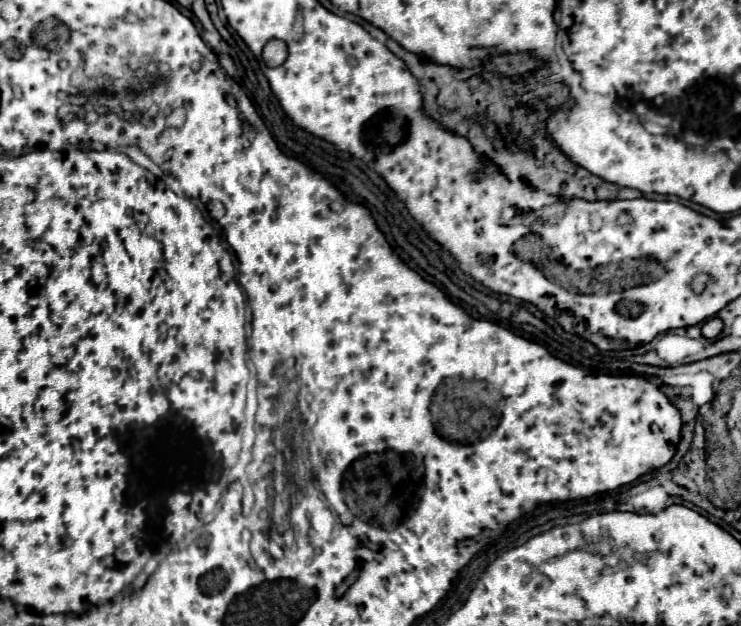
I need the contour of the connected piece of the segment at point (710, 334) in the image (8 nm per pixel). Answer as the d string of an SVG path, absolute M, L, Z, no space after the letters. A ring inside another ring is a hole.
M710 318L710 320L702 326L702 334L704 334L706 338L716 338L716 336L722 332L722 328L724 328L724 322L722 322L720 318Z

